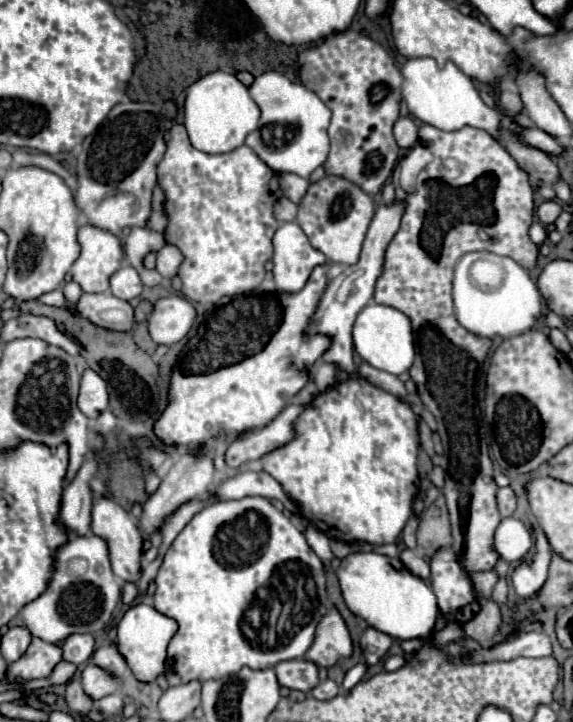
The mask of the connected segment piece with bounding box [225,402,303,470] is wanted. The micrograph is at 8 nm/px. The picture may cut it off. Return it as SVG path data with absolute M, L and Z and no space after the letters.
M293 402L285 410L281 410L267 426L259 430L241 432L231 440L225 452L225 464L229 468L243 468L251 460L261 460L273 448L287 444L293 438L293 422L301 414L303 406Z

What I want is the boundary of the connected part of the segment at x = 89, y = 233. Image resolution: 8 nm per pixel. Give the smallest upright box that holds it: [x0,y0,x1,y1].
[73,226,123,292]

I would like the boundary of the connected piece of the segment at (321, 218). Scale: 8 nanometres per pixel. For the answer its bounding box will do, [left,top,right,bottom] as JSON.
[297,176,375,266]

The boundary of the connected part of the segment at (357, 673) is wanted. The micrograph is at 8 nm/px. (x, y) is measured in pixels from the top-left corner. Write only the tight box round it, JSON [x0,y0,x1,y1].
[343,662,367,690]

